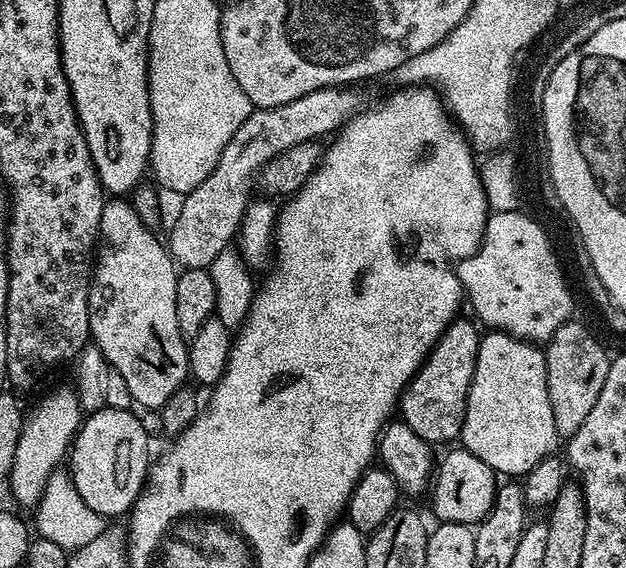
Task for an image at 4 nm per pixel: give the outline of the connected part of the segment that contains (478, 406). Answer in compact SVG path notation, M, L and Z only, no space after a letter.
M499 330L487 334L480 337L459 443L470 454L482 458L482 462L486 462L486 466L493 468L501 477L520 478L557 451L554 413L550 410L550 394L546 386L546 358L537 345L527 340L519 340L517 336Z

